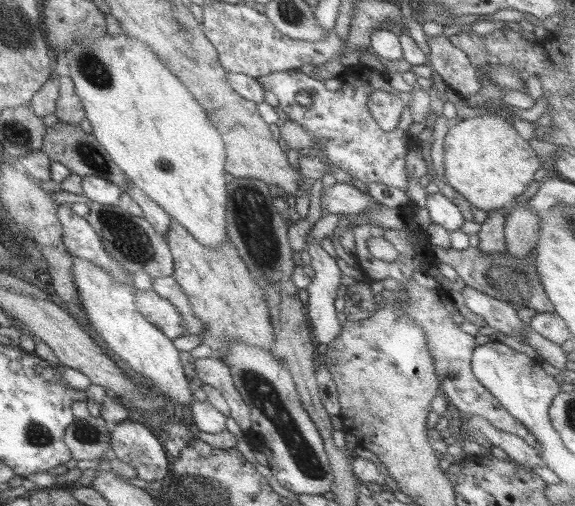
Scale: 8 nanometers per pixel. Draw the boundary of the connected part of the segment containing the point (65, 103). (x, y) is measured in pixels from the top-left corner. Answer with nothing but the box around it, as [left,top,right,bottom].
[56,76,87,125]

